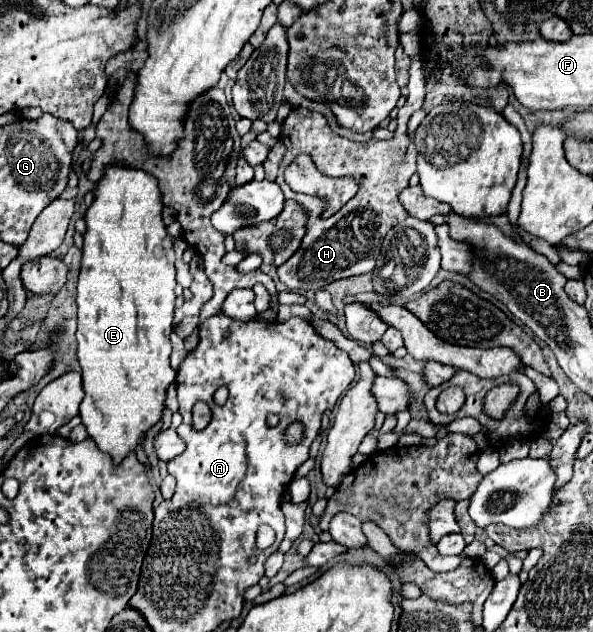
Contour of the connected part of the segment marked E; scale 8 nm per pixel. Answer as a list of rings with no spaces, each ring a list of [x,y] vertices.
[[[110,167],[94,189],[96,199],[86,213],[88,231],[84,235],[82,269],[78,279],[78,361],[82,367],[84,401],[80,405],[82,425],[96,447],[108,453],[114,465],[122,463],[138,445],[144,443],[146,431],[162,419],[168,387],[176,381],[170,367],[170,333],[174,317],[174,251],[162,223],[162,203],[154,177],[138,169]]]

